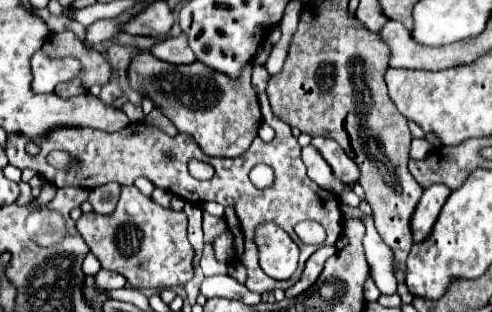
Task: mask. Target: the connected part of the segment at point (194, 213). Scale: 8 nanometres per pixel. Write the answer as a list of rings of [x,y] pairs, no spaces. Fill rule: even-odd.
[[[186,203],[184,213],[188,215],[188,241],[192,243],[192,247],[196,251],[193,266],[198,267],[200,257],[202,257],[202,247],[204,247],[204,241],[202,241],[202,209],[198,205]]]

